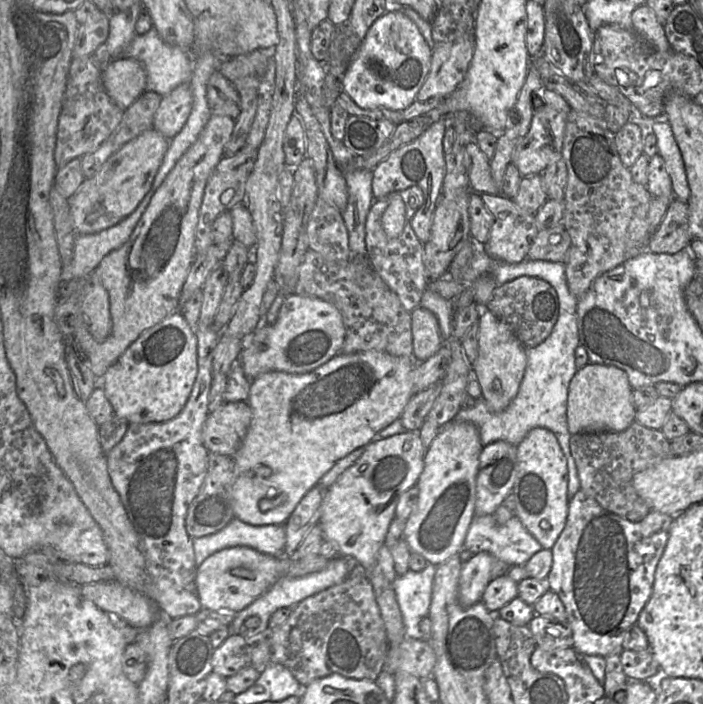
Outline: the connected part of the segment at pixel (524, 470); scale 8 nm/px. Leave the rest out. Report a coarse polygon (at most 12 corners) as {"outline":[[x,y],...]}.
{"outline":[[554,433],[517,445],[515,515],[551,549],[568,514],[567,458]]}

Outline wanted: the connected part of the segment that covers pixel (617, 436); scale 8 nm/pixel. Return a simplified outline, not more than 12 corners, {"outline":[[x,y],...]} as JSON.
{"outline":[[663,432],[571,436],[580,489],[632,522],[651,511],[632,479],[675,456]]}

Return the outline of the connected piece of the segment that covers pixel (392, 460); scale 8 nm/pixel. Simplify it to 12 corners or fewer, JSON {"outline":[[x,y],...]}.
{"outline":[[418,431],[371,442],[325,490],[323,540],[370,580],[388,650],[405,628],[376,557],[426,451]]}

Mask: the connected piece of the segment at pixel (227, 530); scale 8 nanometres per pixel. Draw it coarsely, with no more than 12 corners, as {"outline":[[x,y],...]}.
{"outline":[[236,518],[192,539],[197,566],[213,553],[246,546],[281,557],[284,525]]}

